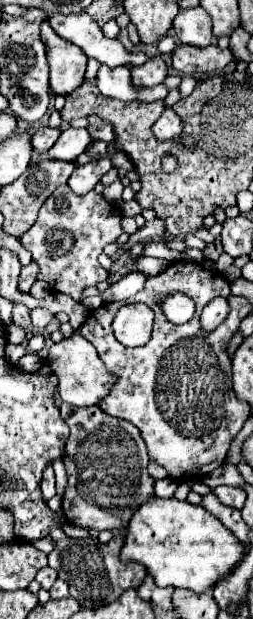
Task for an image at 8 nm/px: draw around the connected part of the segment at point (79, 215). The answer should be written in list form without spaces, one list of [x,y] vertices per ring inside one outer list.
[[[60,186],[42,204],[38,220],[30,230],[26,230],[26,234],[20,236],[20,242],[32,252],[32,258],[40,266],[38,280],[44,280],[56,292],[68,294],[74,300],[82,300],[84,288],[96,286],[108,278],[108,272],[100,266],[98,256],[106,244],[116,242],[124,232],[120,222],[120,208],[110,204],[102,194],[88,192],[78,196],[68,186]]]

